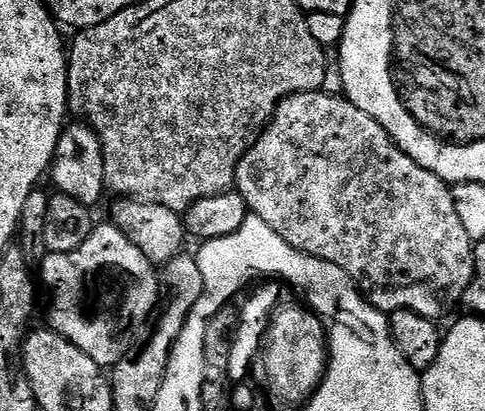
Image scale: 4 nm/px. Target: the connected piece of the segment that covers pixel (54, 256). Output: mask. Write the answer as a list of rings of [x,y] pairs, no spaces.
[[[113,225],[95,226],[94,232],[76,249],[56,251],[47,256],[42,263],[40,283],[43,288],[46,286],[50,290],[50,295],[54,298],[54,307],[58,310],[58,316],[52,323],[53,330],[59,331],[84,353],[92,356],[99,367],[113,368],[114,364],[125,359],[135,350],[134,342],[137,341],[142,326],[149,321],[150,314],[152,314],[152,319],[155,312],[159,310],[160,275],[159,272],[158,275],[154,272],[157,271],[155,264],[151,263],[149,256],[142,252],[133,240],[129,239],[120,228]]]

